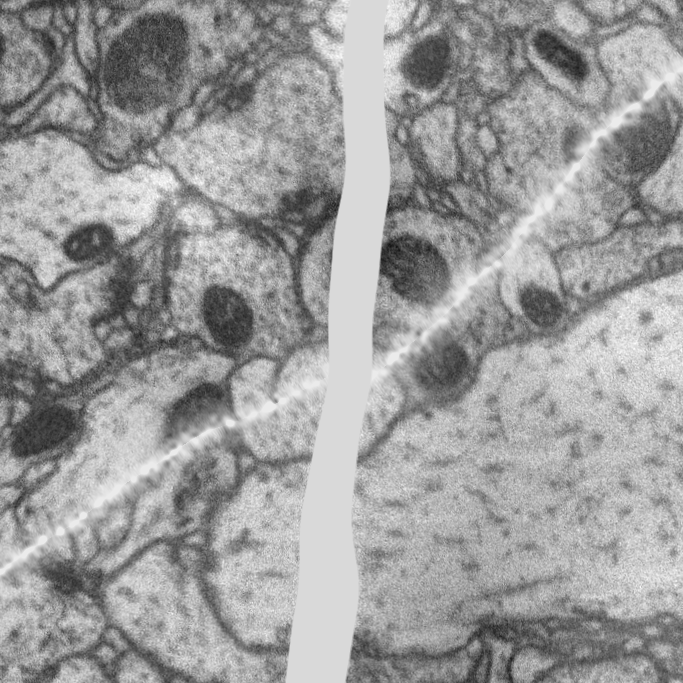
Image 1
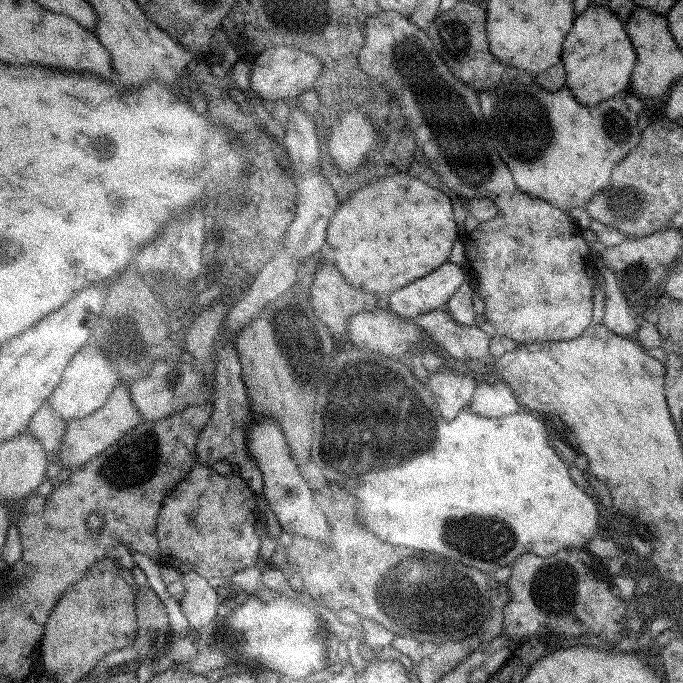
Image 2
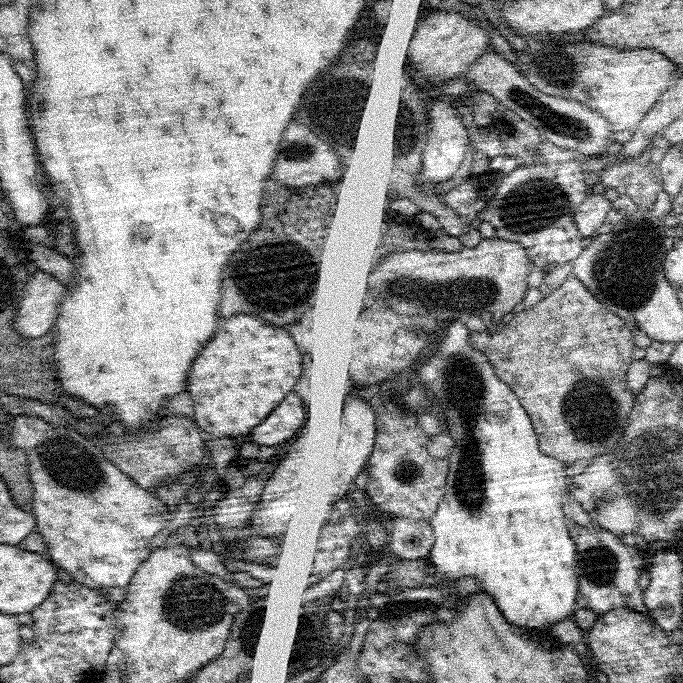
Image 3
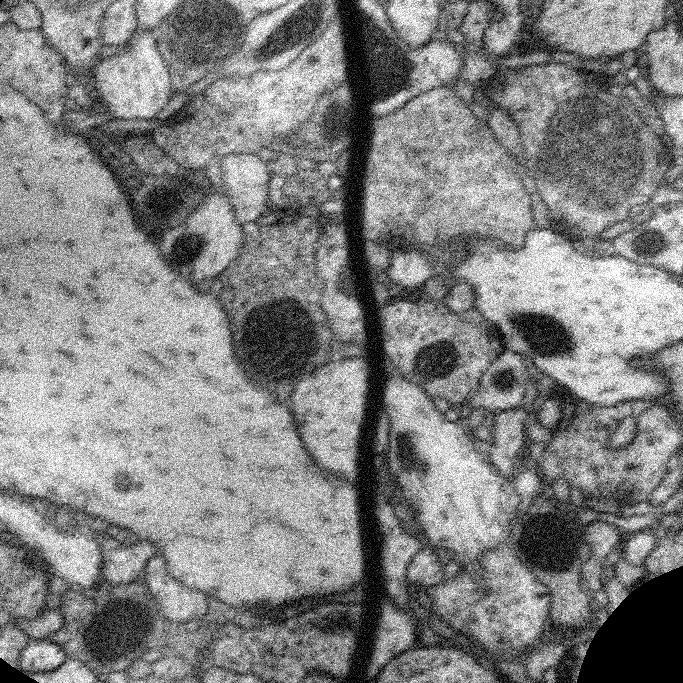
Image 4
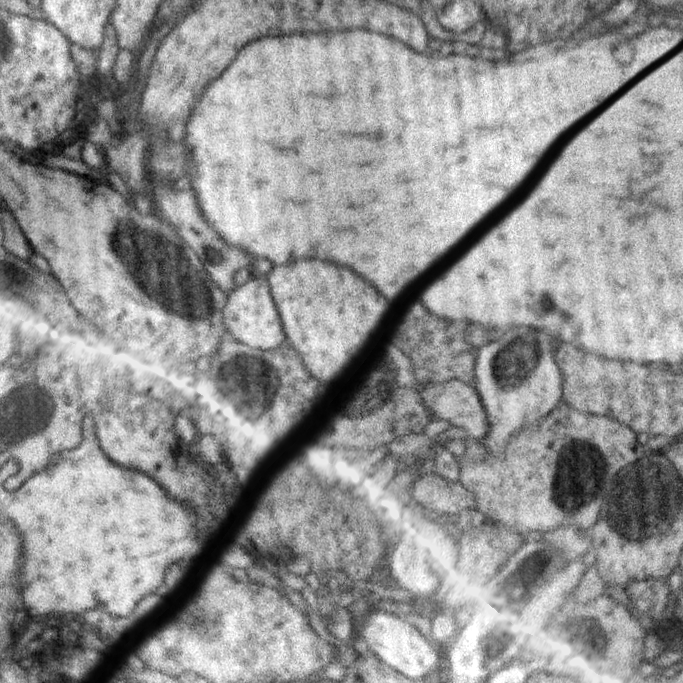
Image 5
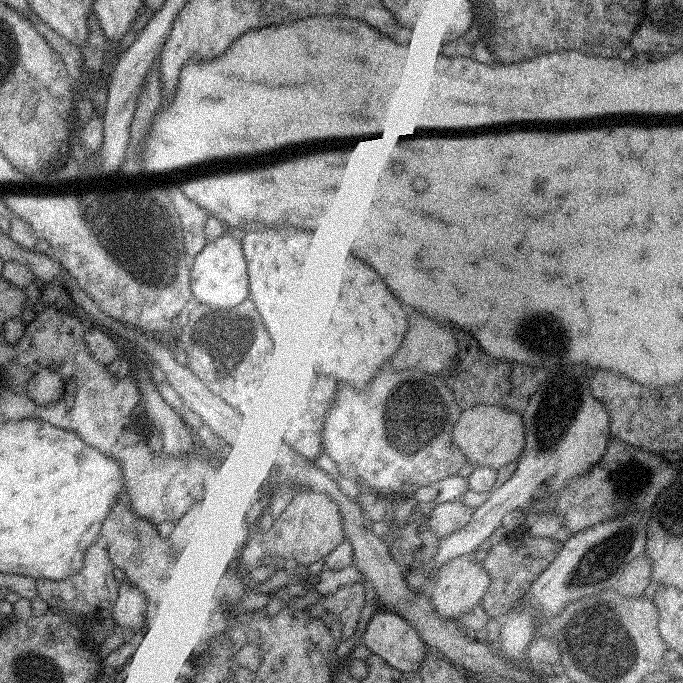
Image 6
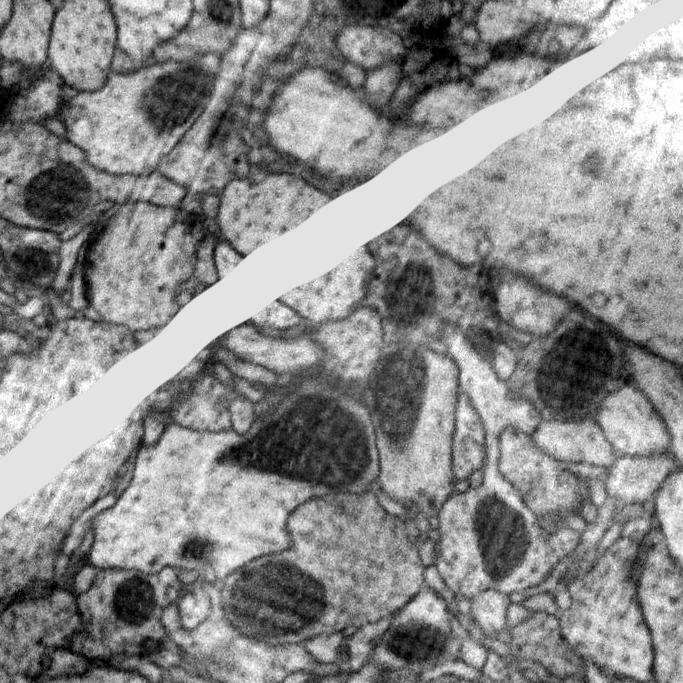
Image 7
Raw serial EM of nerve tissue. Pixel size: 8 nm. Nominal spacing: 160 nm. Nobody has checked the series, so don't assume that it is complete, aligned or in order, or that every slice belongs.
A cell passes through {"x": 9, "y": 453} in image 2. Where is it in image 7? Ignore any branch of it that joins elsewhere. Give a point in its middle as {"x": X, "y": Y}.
{"x": 682, "y": 507}

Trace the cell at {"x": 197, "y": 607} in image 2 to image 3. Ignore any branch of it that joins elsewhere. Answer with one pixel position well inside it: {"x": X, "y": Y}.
{"x": 589, "y": 216}

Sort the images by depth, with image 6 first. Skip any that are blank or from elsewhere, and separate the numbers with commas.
6, 5, 1, 4, 3, 7, 2

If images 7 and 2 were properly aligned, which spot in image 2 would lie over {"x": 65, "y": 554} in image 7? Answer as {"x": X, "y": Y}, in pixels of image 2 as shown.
{"x": 627, "y": 541}

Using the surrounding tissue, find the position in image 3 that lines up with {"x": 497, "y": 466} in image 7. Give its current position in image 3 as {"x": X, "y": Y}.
{"x": 470, "y": 208}

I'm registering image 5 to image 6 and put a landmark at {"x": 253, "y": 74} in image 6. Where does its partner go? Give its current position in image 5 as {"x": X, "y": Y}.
{"x": 272, "y": 68}

